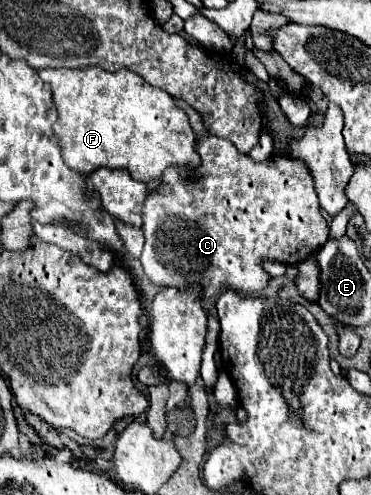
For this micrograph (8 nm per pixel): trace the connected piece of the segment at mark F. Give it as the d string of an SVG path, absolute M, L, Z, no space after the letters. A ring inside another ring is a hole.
M100 67L86 69L42 69L40 77L52 85L54 105L58 109L58 125L54 127L64 149L64 161L78 173L90 175L100 167L108 169L126 169L130 175L142 183L162 179L162 173L168 167L186 167L188 177L194 175L200 159L196 153L196 137L188 123L188 115L174 103L174 99L146 83L140 75L132 71L106 73Z

